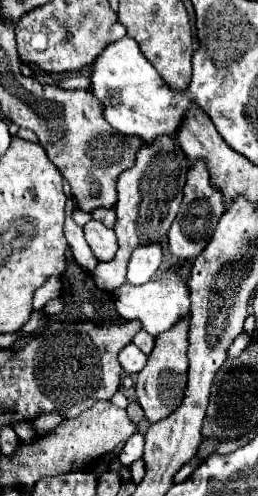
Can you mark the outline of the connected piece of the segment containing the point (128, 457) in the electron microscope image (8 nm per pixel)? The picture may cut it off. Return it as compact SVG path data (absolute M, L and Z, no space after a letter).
M140 432L132 434L124 446L124 450L118 456L118 462L122 466L130 466L132 462L136 462L138 458L142 458L142 450L144 450L144 436Z

